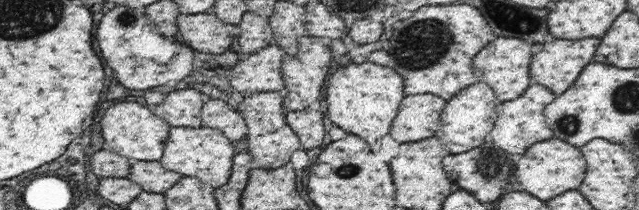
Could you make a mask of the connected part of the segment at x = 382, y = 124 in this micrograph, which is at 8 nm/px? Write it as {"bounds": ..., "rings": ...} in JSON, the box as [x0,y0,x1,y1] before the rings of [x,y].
{"bounds":[326,60,404,151],"rings":[[[367,60],[366,63],[360,63],[360,65],[356,65],[354,62],[351,63],[352,65],[348,65],[348,67],[338,69],[338,71],[336,71],[334,75],[330,75],[328,81],[326,81],[328,115],[330,115],[332,123],[336,123],[338,127],[342,127],[342,129],[348,131],[348,133],[354,133],[354,135],[362,137],[366,143],[370,143],[372,151],[378,151],[380,145],[376,145],[376,143],[378,143],[384,135],[388,135],[390,125],[392,125],[392,119],[396,117],[398,105],[400,105],[400,101],[402,101],[402,97],[404,97],[404,93],[402,93],[402,89],[404,89],[402,81],[404,81],[404,79],[402,79],[396,71],[392,71],[390,67],[376,65],[376,63],[372,63],[370,60]]]}

